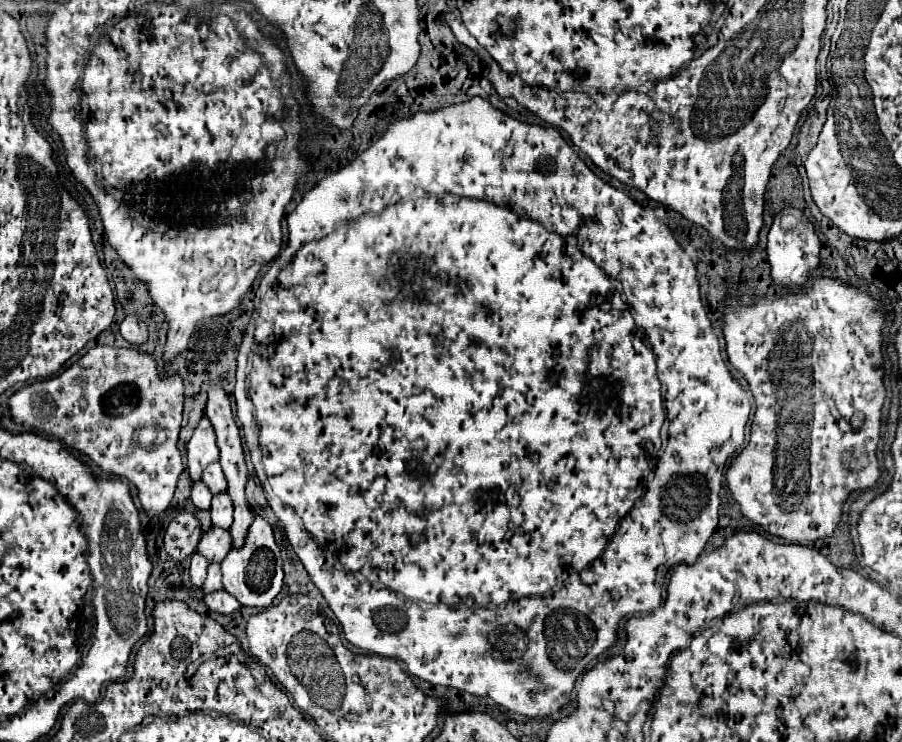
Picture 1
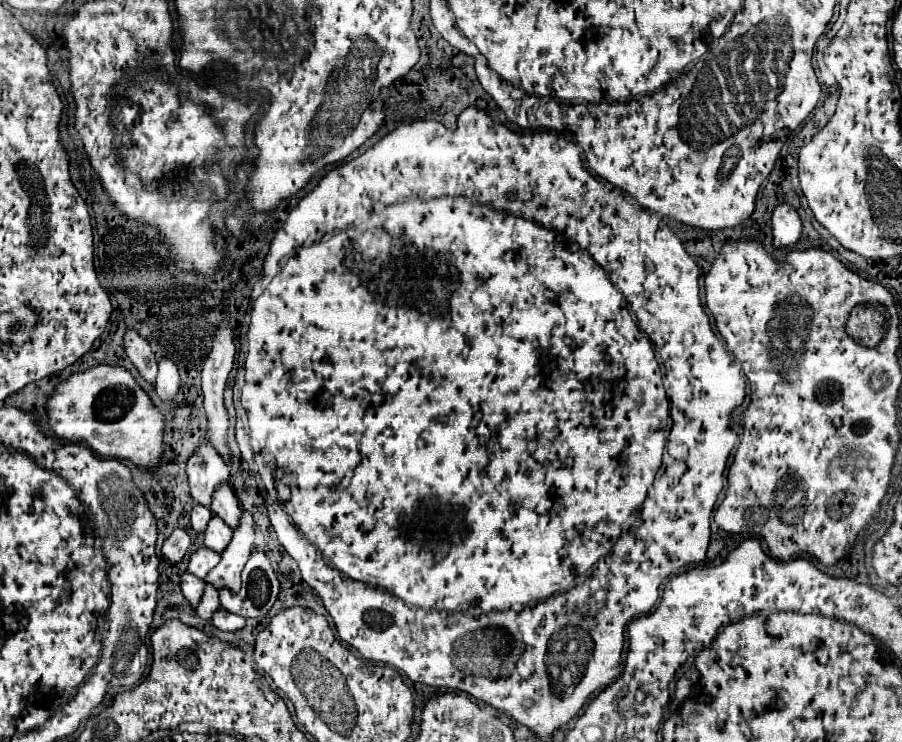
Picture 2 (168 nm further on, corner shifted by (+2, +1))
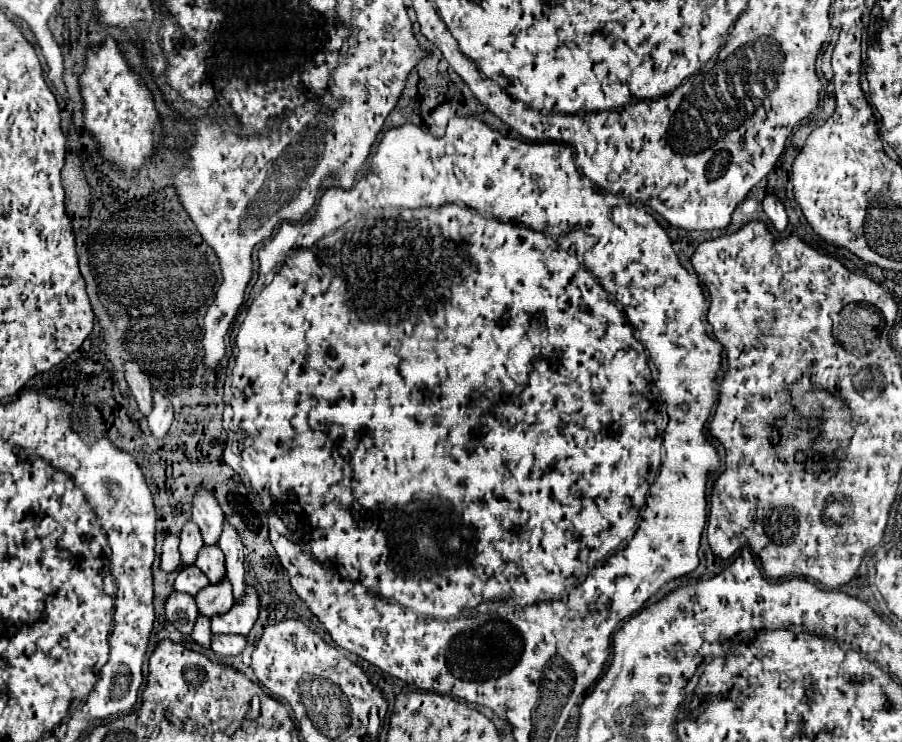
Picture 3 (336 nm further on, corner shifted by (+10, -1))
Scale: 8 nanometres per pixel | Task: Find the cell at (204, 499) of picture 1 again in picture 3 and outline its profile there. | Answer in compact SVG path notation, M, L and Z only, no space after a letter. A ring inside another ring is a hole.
M187 522L183 526L183 532L181 532L181 546L179 546L179 550L181 550L181 564L183 566L195 564L197 554L199 554L201 548L203 548L203 540L201 540L201 532L199 532L197 524Z

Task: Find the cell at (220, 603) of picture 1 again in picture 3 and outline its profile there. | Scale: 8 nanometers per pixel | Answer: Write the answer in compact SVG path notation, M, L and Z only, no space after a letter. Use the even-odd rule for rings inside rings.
M215 634L211 650L215 652L215 658L219 662L227 662L229 658L241 656L243 650L245 650L245 646L247 646L247 640L243 636L235 636L235 634L221 636L221 634Z

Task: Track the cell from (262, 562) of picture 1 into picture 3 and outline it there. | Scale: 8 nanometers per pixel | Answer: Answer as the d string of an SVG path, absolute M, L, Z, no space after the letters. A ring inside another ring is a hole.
M247 586L247 594L241 604L235 604L229 612L211 618L213 634L241 634L247 636L259 614L259 596L253 586Z

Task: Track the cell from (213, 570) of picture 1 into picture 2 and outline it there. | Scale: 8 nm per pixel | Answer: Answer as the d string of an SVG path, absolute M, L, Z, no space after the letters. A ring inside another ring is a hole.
M205 584L205 594L201 596L201 602L197 606L197 616L203 620L211 620L211 614L219 608L219 590L213 590L213 586Z

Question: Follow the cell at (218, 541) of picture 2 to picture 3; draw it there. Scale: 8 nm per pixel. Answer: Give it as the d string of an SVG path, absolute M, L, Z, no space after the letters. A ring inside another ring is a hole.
M203 546L203 550L199 552L199 558L197 558L195 566L201 572L205 572L205 576L209 578L211 584L219 584L225 578L225 560L221 556L221 548Z

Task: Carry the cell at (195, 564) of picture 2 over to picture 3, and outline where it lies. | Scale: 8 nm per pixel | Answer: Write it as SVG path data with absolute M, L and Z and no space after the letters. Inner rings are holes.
M187 566L177 574L173 588L175 588L175 592L185 592L185 594L197 596L197 592L201 588L205 588L207 584L209 584L207 576L197 566Z

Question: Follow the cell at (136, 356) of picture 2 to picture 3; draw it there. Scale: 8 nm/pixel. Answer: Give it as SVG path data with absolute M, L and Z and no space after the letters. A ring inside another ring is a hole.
M127 362L125 364L125 378L127 384L139 404L139 410L143 412L143 416L147 416L153 408L153 396L151 396L151 382L149 376L143 374L143 370L139 368L139 364L135 362Z

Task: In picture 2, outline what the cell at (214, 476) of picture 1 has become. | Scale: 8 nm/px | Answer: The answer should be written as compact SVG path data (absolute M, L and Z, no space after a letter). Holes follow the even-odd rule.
M221 482L221 486L217 486L217 494L213 494L211 510L213 510L213 514L221 516L231 528L237 528L241 510L239 510L237 498L235 498L229 482Z

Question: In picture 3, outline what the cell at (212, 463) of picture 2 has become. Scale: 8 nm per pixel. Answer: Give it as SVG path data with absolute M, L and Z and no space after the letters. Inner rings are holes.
M197 490L195 498L193 498L193 522L199 526L201 534L203 534L203 542L207 546L215 546L219 536L221 536L221 528L223 528L223 512L217 504L217 500L213 498L211 492L207 490Z

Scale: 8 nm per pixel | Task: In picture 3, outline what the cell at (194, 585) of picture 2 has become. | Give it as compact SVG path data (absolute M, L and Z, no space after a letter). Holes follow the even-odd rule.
M173 592L169 596L169 600L165 604L165 614L167 614L167 620L185 636L189 636L193 632L193 624L199 616L193 596L179 594L179 592Z

